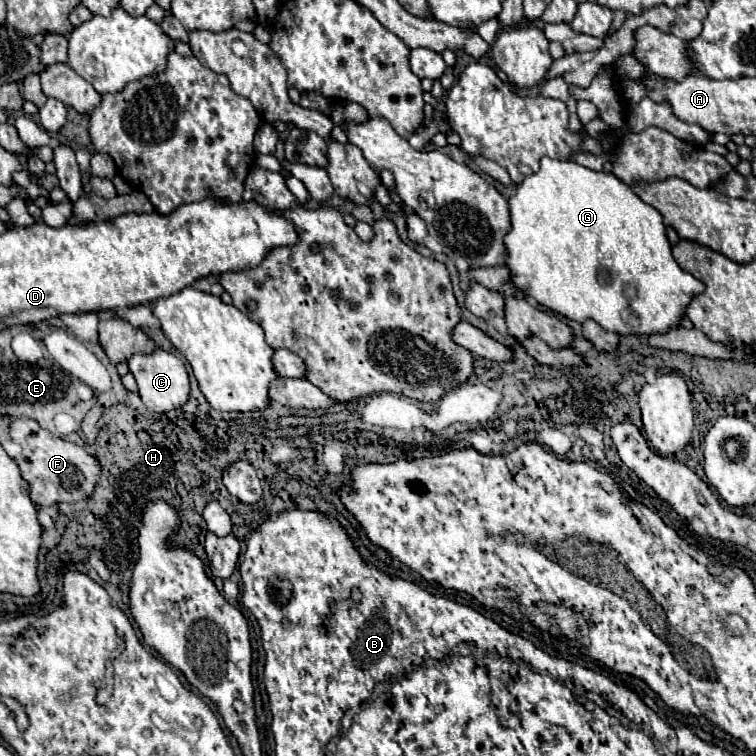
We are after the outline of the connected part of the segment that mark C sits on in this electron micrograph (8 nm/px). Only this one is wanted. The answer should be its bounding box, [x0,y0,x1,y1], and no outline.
[128,348,190,414]

